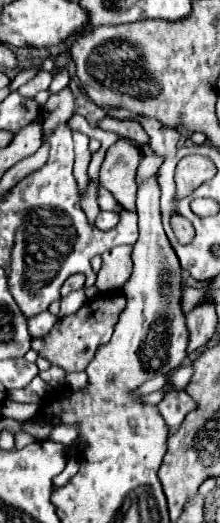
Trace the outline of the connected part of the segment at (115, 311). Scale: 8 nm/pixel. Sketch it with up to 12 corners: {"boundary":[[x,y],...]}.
{"boundary":[[122,293],[88,301],[32,349],[64,371],[84,371],[126,305]]}

